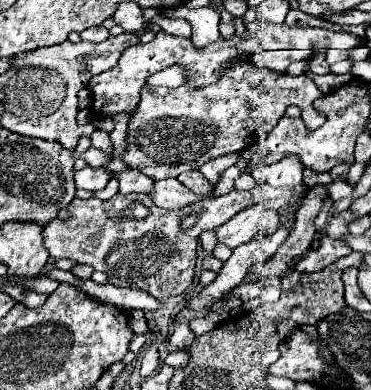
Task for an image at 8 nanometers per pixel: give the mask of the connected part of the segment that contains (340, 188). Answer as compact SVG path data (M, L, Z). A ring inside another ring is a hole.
M333 181L327 186L327 191L329 197L333 201L337 201L343 197L351 195L354 191L354 188L345 181Z

